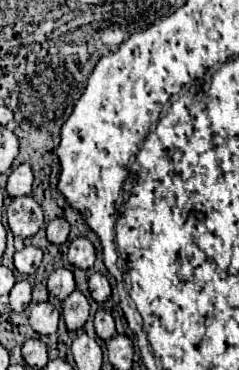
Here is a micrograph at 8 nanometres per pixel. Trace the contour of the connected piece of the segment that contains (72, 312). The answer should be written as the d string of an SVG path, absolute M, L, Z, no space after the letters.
M74 290L64 302L62 302L62 314L66 320L68 330L80 330L90 314L90 304L86 296L80 290Z

